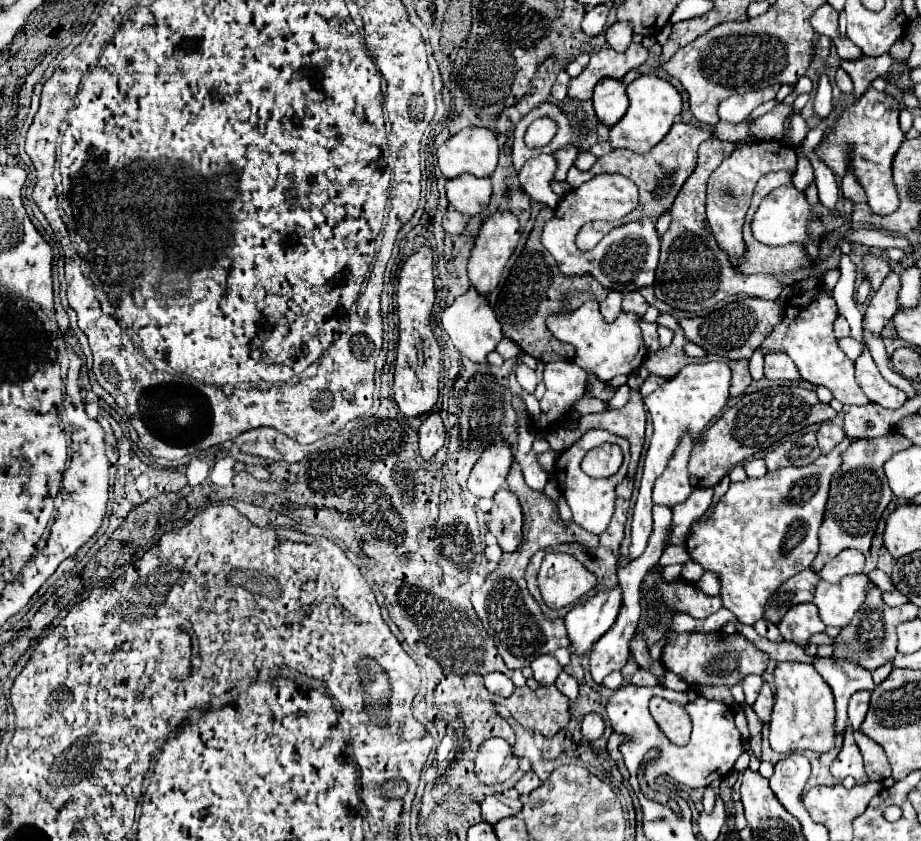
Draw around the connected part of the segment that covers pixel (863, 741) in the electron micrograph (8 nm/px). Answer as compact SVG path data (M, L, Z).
M861 730L855 732L855 742L863 754L869 780L885 780L889 776L889 770L891 770L887 756L885 756L885 750L881 750L881 746L877 746L877 742L873 742L865 734L861 734Z

